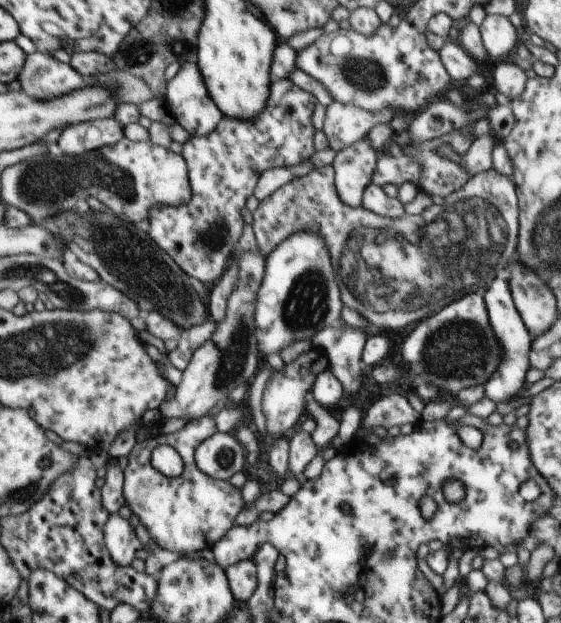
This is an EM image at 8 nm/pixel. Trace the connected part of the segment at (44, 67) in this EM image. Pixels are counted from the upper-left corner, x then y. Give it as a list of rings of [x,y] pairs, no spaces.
[[[42,51],[27,55],[18,81],[28,95],[43,100],[67,94],[84,85],[84,78],[69,63]]]

